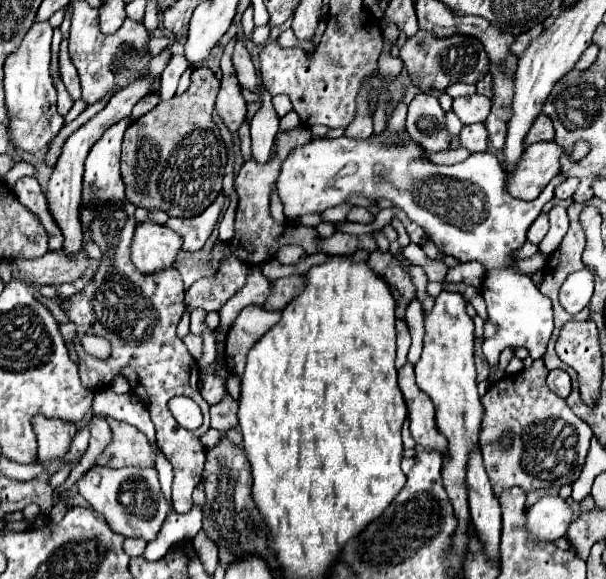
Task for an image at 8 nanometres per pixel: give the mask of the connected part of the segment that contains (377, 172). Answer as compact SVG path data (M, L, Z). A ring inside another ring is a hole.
M400 103L392 111L386 123L386 129L380 135L370 135L368 139L350 139L350 137L314 139L312 143L294 149L284 161L278 177L278 195L282 199L286 219L298 219L308 213L322 213L330 207L346 203L350 197L366 197L376 203L380 199L392 201L392 205L400 207L410 221L418 223L424 229L424 233L436 243L436 247L442 249L442 253L448 253L460 261L474 261L474 259L482 261L482 265L489 274L489 281L483 281L482 295L488 305L488 317L500 327L500 331L492 339L486 339L482 345L482 353L490 369L494 370L498 367L504 347L528 347L530 357L540 359L546 351L546 343L554 329L552 301L546 295L542 295L538 287L534 287L528 275L522 275L510 269L512 265L510 253L526 241L526 233L530 225L540 215L542 207L552 199L554 187L560 185L566 179L566 175L564 173L556 175L536 201L514 199L506 191L506 171L502 169L500 161L494 155L474 153L462 163L436 165L428 157L424 157L428 149L424 149L420 143L408 137L404 119L406 119L406 103Z

